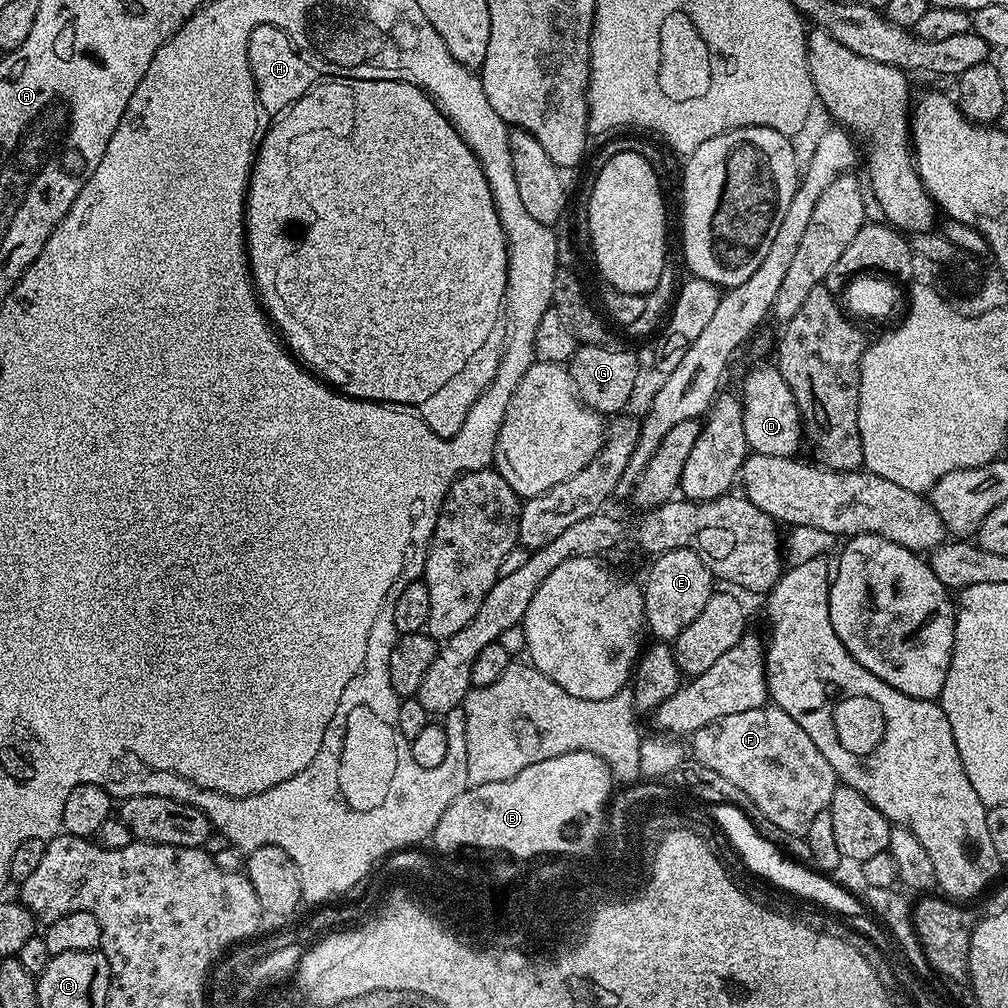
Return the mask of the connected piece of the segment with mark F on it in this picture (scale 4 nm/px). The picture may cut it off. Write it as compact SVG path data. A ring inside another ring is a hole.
M765 706L754 710L742 710L742 714L726 714L726 718L718 718L710 722L705 728L691 733L691 755L698 762L710 766L710 770L718 770L722 778L734 782L746 798L750 798L753 809L761 812L778 830L786 830L791 836L805 837L810 830L810 822L823 811L828 810L828 803L832 800L838 781L830 762L822 758L822 750L814 746L810 734L786 714L786 710L775 706Z

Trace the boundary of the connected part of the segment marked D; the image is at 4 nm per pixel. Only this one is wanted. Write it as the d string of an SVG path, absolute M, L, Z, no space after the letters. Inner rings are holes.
M768 362L750 369L744 376L744 393L739 393L738 399L744 405L746 442L753 453L774 458L795 457L799 453L796 451L800 448L800 440L802 444L805 439L804 425L794 394L790 394L790 386L786 386L786 378L782 378L775 363Z

